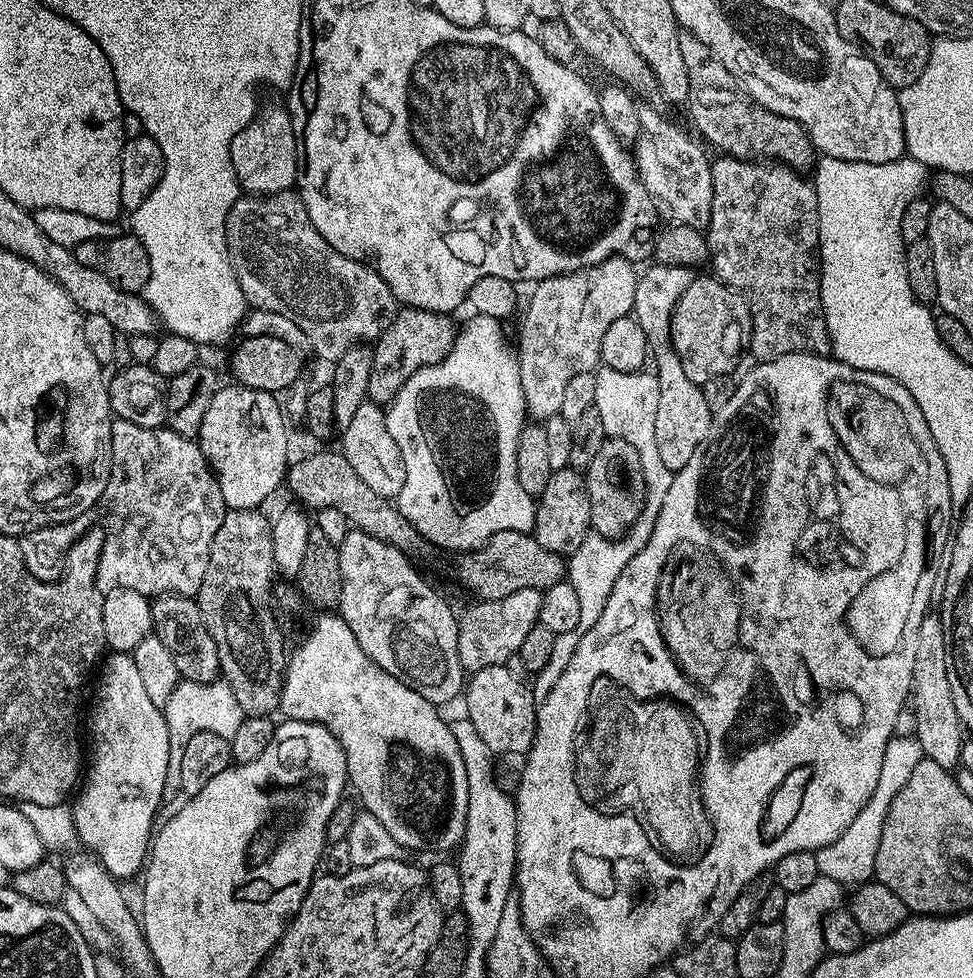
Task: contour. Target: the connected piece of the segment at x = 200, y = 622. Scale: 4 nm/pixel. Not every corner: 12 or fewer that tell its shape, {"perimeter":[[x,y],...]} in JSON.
{"perimeter":[[165,592],[152,626],[190,682],[220,676],[218,646],[195,599]]}

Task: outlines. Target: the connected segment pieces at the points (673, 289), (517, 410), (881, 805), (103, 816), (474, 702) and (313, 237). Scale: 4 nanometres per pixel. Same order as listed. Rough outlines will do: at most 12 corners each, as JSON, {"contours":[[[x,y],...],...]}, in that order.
{"contours":[[[691,268],[636,277],[631,315],[656,363],[654,442],[670,471],[695,461],[713,414],[672,349]],[[473,315],[387,405],[394,498],[459,554],[531,533],[520,362]],[[893,735],[858,818],[816,849],[820,875],[845,886],[875,877],[878,842],[898,790],[926,759]],[[129,653],[86,716],[92,773],[71,805],[111,876],[148,859],[170,734]],[[511,667],[471,673],[462,701],[493,754],[527,753],[538,701]],[[295,191],[241,195],[228,257],[253,309],[327,362],[396,317],[390,286]]]}

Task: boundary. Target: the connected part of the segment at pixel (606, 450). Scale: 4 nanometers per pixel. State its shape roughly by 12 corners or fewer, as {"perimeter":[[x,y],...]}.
{"perimeter":[[605,438],[584,481],[591,531],[638,522],[646,498],[638,450]]}

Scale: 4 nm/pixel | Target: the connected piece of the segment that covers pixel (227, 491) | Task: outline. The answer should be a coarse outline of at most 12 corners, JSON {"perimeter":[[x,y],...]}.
{"perimeter":[[217,387],[198,443],[225,509],[259,509],[290,467],[273,393]]}

